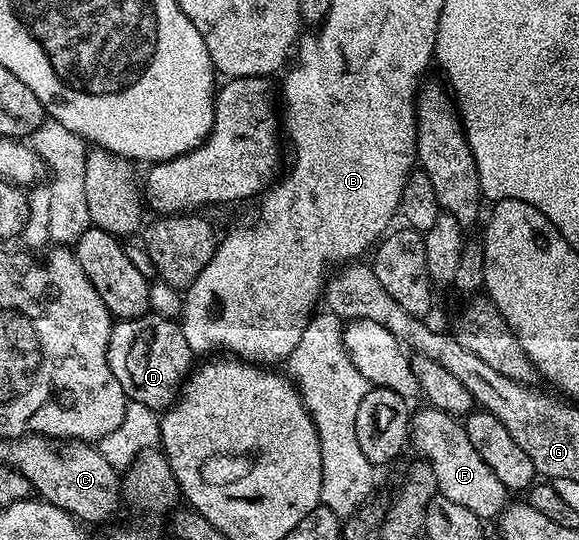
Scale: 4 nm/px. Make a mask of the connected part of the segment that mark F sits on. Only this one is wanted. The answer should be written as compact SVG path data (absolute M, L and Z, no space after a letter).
M424 409L412 415L411 446L421 453L418 455L427 464L431 464L439 493L447 496L447 500L455 500L455 504L463 504L463 508L475 512L475 516L483 520L496 519L507 505L507 491L499 476L495 476L479 457L479 452L475 452L464 425L454 415L445 410Z

